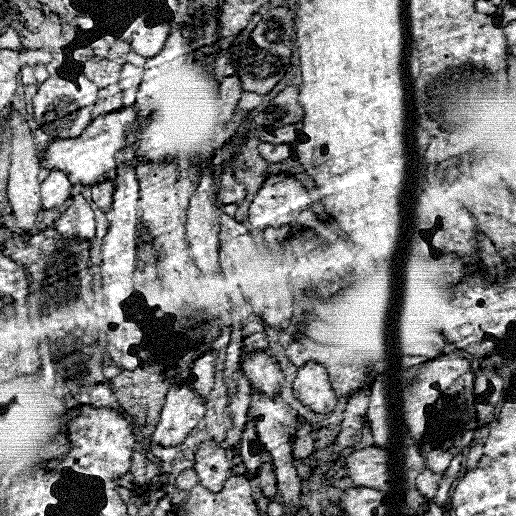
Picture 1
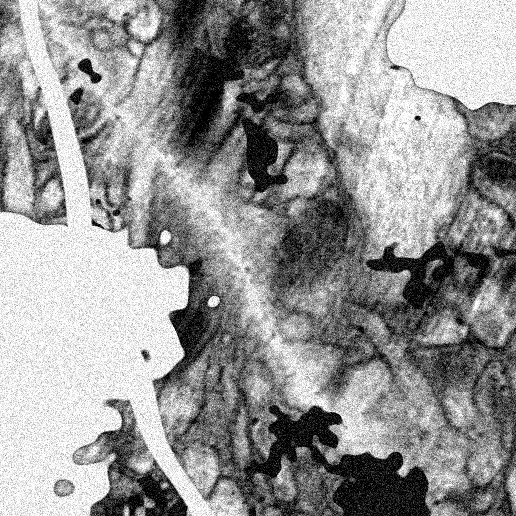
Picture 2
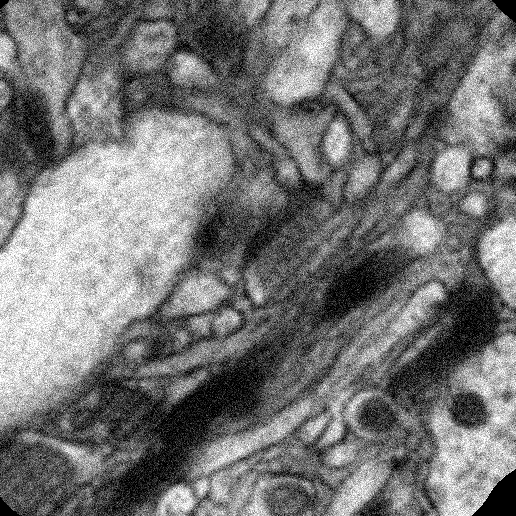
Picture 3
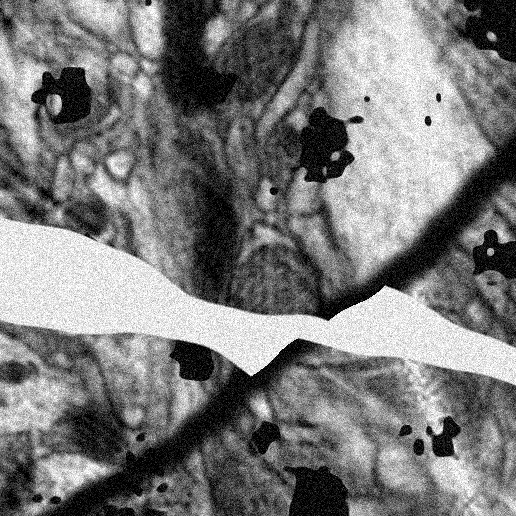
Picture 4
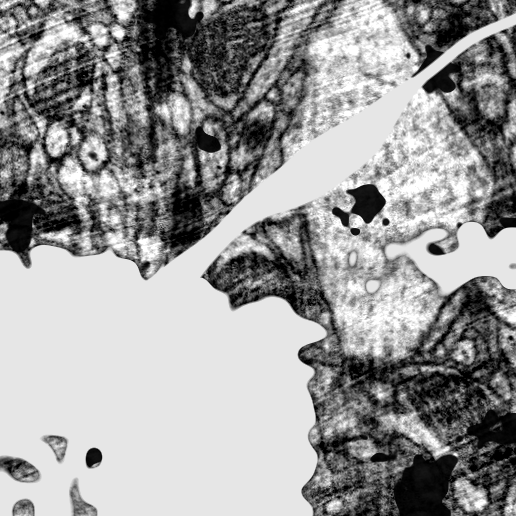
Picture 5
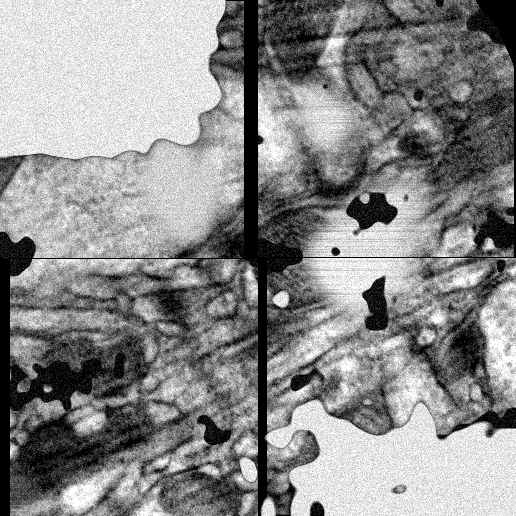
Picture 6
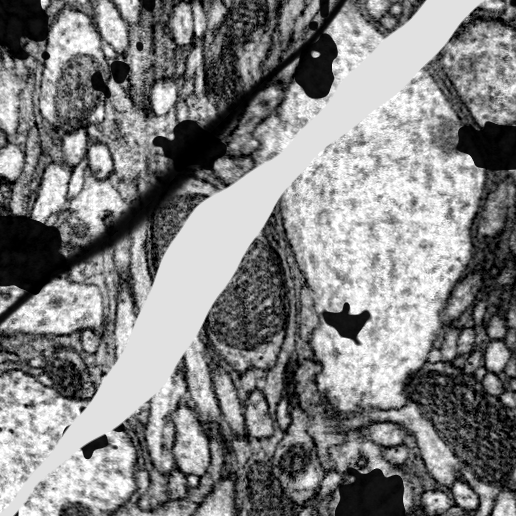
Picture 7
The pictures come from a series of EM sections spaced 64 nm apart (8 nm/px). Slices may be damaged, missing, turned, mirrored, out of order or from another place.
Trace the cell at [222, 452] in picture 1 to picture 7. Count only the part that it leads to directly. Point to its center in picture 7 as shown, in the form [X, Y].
[193, 446]

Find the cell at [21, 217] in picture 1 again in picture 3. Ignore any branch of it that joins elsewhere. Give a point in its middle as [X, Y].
[354, 494]

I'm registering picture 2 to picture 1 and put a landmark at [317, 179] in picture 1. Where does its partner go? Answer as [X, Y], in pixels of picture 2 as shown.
[342, 156]

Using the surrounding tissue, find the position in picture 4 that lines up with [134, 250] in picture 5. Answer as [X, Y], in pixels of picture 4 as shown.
[170, 262]

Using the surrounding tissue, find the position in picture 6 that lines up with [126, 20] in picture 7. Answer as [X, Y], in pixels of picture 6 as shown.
[111, 481]

